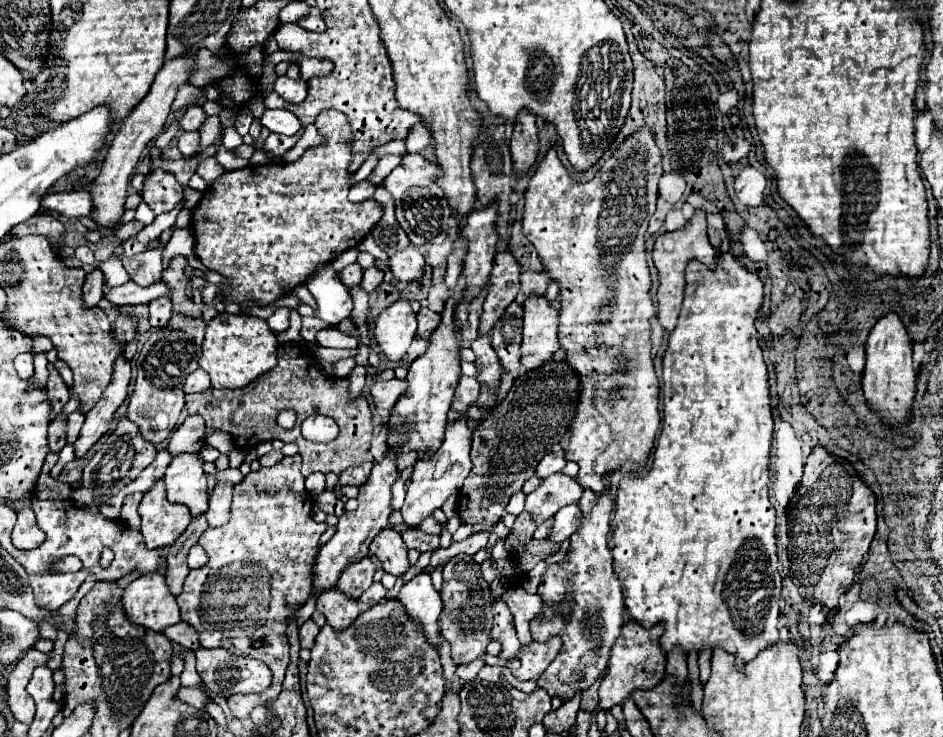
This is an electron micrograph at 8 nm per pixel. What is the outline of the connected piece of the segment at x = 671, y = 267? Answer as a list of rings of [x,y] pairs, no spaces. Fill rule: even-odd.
[[[696,209],[692,219],[678,231],[670,231],[670,233],[662,233],[658,235],[654,249],[652,249],[652,259],[654,265],[658,269],[658,277],[660,277],[660,287],[658,287],[658,319],[662,323],[662,327],[666,331],[672,331],[676,327],[678,321],[678,313],[680,313],[680,305],[682,305],[682,295],[684,295],[684,267],[690,259],[698,259],[700,263],[708,265],[710,269],[714,267],[716,261],[716,249],[710,245],[708,241],[708,233],[706,233],[706,211],[704,209]]]

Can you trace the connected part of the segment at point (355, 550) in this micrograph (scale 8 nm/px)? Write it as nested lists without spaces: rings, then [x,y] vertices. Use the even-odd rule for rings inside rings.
[[[388,451],[384,455],[384,459],[374,463],[368,481],[364,485],[360,485],[360,491],[358,491],[358,497],[356,497],[358,499],[358,509],[356,511],[346,511],[338,519],[334,537],[326,545],[322,545],[320,551],[318,551],[318,557],[314,561],[314,573],[316,573],[314,585],[316,585],[318,593],[336,585],[336,581],[340,577],[340,571],[344,569],[346,563],[352,563],[352,561],[358,561],[358,559],[366,557],[370,541],[378,535],[380,529],[388,527],[388,517],[392,513],[392,485],[396,483],[398,477],[400,477],[400,471],[396,467],[394,453]]]

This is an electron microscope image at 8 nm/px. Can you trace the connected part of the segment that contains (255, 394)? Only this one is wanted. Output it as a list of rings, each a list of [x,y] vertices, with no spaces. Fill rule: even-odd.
[[[282,355],[278,359],[278,365],[272,371],[260,375],[248,387],[242,387],[242,389],[208,389],[208,391],[202,391],[202,393],[192,393],[192,395],[186,395],[186,407],[188,407],[190,415],[194,415],[194,413],[202,415],[208,429],[222,429],[222,431],[230,433],[236,441],[236,447],[240,447],[244,451],[250,451],[258,443],[270,441],[270,439],[282,439],[284,443],[296,443],[300,447],[300,455],[304,459],[304,477],[308,477],[310,473],[316,473],[316,471],[320,471],[320,473],[330,473],[330,471],[332,473],[342,473],[346,467],[362,465],[366,461],[374,461],[374,457],[370,455],[372,411],[368,407],[366,397],[360,395],[360,399],[348,399],[348,379],[346,377],[342,379],[342,377],[322,375],[322,373],[318,373],[318,367],[319,365],[314,359],[310,361],[310,355],[298,355],[298,357]],[[282,409],[294,409],[296,415],[298,415],[298,421],[296,421],[294,429],[290,429],[290,431],[278,427],[278,423],[276,423],[276,415]],[[308,415],[328,415],[328,417],[332,417],[340,427],[338,439],[328,443],[328,445],[306,443],[300,435],[300,423]]]

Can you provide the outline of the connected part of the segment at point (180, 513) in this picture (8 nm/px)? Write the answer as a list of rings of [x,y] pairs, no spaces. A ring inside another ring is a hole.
[[[158,479],[152,489],[144,493],[138,513],[142,517],[140,531],[148,549],[172,545],[192,519],[186,507],[168,501],[164,491],[164,479]]]

